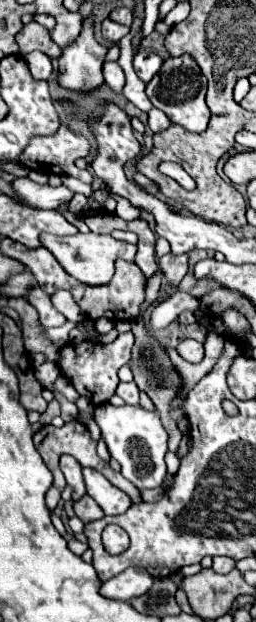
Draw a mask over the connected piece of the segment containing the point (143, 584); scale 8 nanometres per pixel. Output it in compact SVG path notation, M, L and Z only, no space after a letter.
M129 567L123 573L111 577L109 581L105 581L99 589L99 593L107 599L121 599L121 601L129 601L133 597L145 595L153 585L153 577L139 567Z

